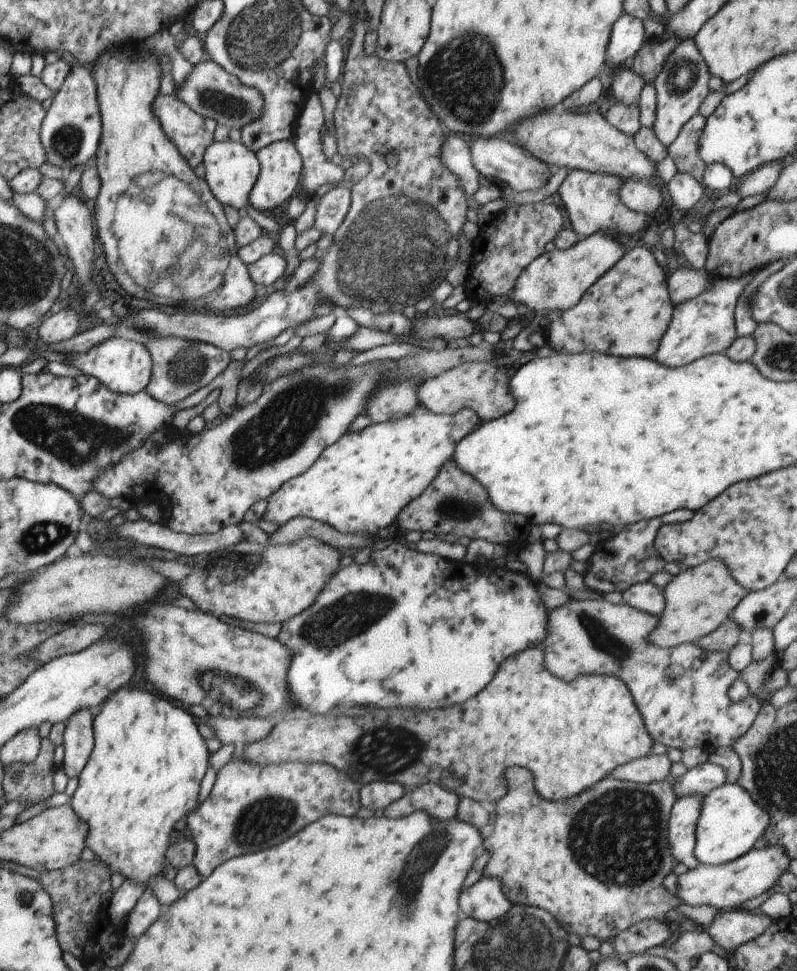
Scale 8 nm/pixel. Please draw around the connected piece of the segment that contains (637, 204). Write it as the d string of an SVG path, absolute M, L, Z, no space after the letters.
M628 179L620 188L620 198L630 210L653 216L664 201L657 182Z

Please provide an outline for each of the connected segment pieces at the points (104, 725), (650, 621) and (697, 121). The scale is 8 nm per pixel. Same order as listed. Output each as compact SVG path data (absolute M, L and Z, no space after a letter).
M122 688L118 696L108 696L108 704L104 704L104 708L95 711L93 715L93 733L94 733L94 748L86 766L82 768L82 772L78 774L78 786L71 798L70 804L72 808L83 818L84 821L87 821L87 824L90 826L90 834L87 838L87 846L94 852L95 858L97 860L102 860L106 864L112 866L112 874L122 874L124 878L136 882L136 884L146 884L146 889L154 890L154 894L157 896L157 899L160 901L162 907L166 908L169 904L175 903L178 900L182 893L179 891L178 886L175 884L175 881L171 879L171 876L164 876L164 868L167 868L168 862L166 862L166 850L170 848L170 834L174 832L174 826L180 818L184 818L186 814L191 814L200 800L200 784L202 784L202 778L206 774L206 768L208 768L208 760L210 760L210 752L208 752L208 746L204 742L205 738L200 736L200 731L198 726L194 724L194 718L182 710L180 706L172 704L169 700L164 700L156 694L150 694L150 692L140 692L140 690L126 690Z
M574 600L562 608L548 611L548 632L540 647L544 652L544 666L562 680L574 680L580 675L612 675L626 684L632 698L644 719L646 728L654 743L679 748L702 747L705 751L731 747L752 726L758 716L761 704L755 696L746 697L742 702L728 698L728 688L740 676L731 668L729 652L710 651L700 648L697 643L682 643L677 647L660 648L648 642L648 636L660 622L648 612L642 612L626 604L612 604L603 600Z
M696 113L681 128L676 140L667 146L667 153L676 163L678 171L692 174L701 183L707 166L698 154L698 142L705 124L704 116Z

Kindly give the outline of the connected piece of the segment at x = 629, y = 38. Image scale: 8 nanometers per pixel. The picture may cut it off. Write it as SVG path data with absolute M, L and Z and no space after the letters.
M628 13L622 14L612 25L605 62L612 66L625 66L626 60L630 60L645 43L644 34L642 20Z

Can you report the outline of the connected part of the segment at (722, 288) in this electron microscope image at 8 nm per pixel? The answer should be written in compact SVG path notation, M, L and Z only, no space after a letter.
M756 271L741 278L714 278L714 284L702 294L674 305L672 320L660 340L655 359L664 366L678 368L714 353L725 353L736 340L735 308L744 288L752 282Z

